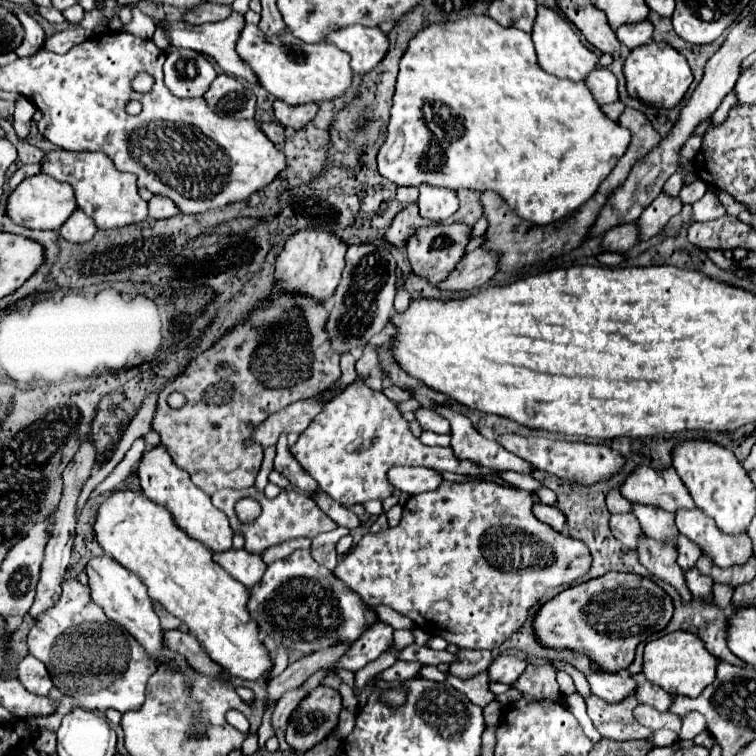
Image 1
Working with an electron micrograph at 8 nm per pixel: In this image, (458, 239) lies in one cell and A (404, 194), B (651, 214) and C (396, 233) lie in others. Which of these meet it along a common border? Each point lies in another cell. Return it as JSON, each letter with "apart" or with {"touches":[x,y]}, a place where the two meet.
{"A":"apart","B":"apart","C":{"touches":[412,235]}}

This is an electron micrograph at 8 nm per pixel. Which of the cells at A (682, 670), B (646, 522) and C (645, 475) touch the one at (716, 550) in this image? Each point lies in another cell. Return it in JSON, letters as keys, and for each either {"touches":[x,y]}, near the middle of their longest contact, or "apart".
{"A":"apart","B":{"touches":[675,524]},"C":{"touches":[685,509]}}

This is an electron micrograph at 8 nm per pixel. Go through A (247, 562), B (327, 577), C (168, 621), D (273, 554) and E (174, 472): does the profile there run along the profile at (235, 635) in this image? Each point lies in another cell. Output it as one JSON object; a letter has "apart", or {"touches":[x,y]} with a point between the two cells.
{"A":{"touches":[228,573]},"B":{"touches":[251,614]},"C":{"touches":[167,610]},"D":"apart","E":{"touches":[173,520]}}

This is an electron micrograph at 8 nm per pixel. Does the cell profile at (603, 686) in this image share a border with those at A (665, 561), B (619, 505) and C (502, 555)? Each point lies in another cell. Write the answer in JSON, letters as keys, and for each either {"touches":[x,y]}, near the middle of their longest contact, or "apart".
{"A":"apart","B":"apart","C":"apart"}

